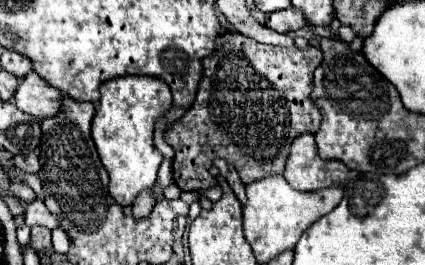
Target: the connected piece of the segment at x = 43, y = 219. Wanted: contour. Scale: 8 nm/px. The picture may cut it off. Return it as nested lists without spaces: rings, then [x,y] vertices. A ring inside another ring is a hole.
[[[36,198],[36,200],[32,200],[32,202],[26,204],[24,218],[26,218],[26,224],[28,224],[28,226],[40,224],[40,226],[46,226],[46,228],[50,228],[50,230],[58,226],[56,216],[52,216],[52,214],[48,212],[48,208],[44,206],[44,202],[42,202],[40,198]]]

